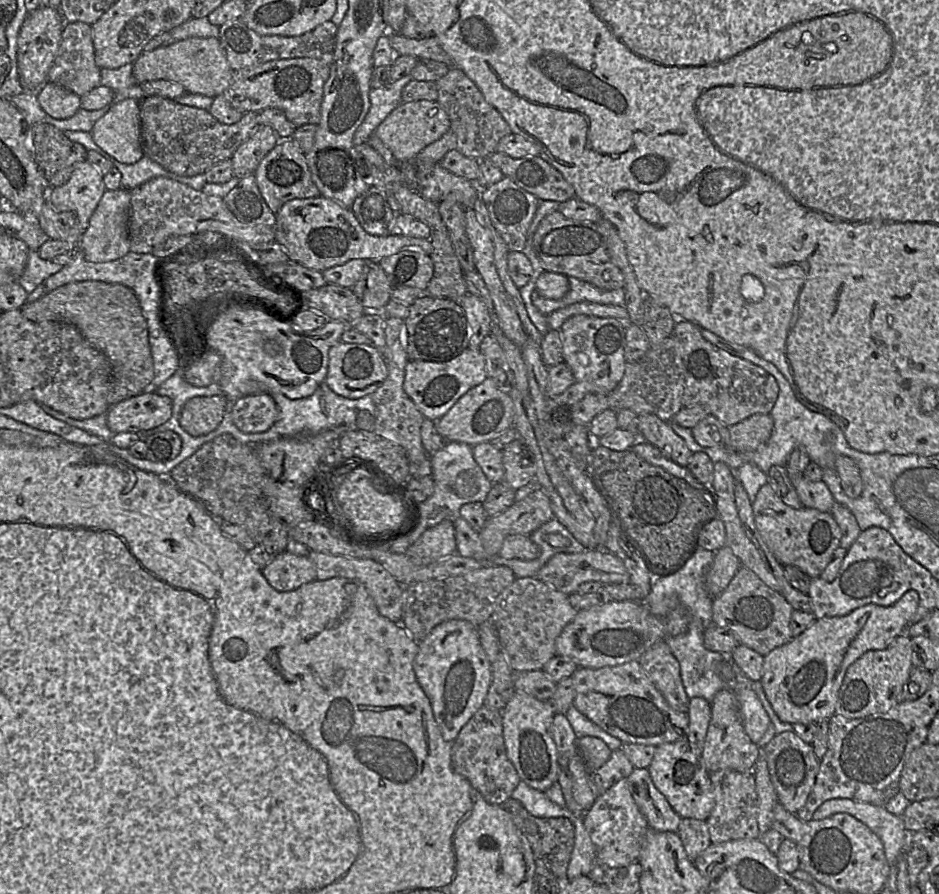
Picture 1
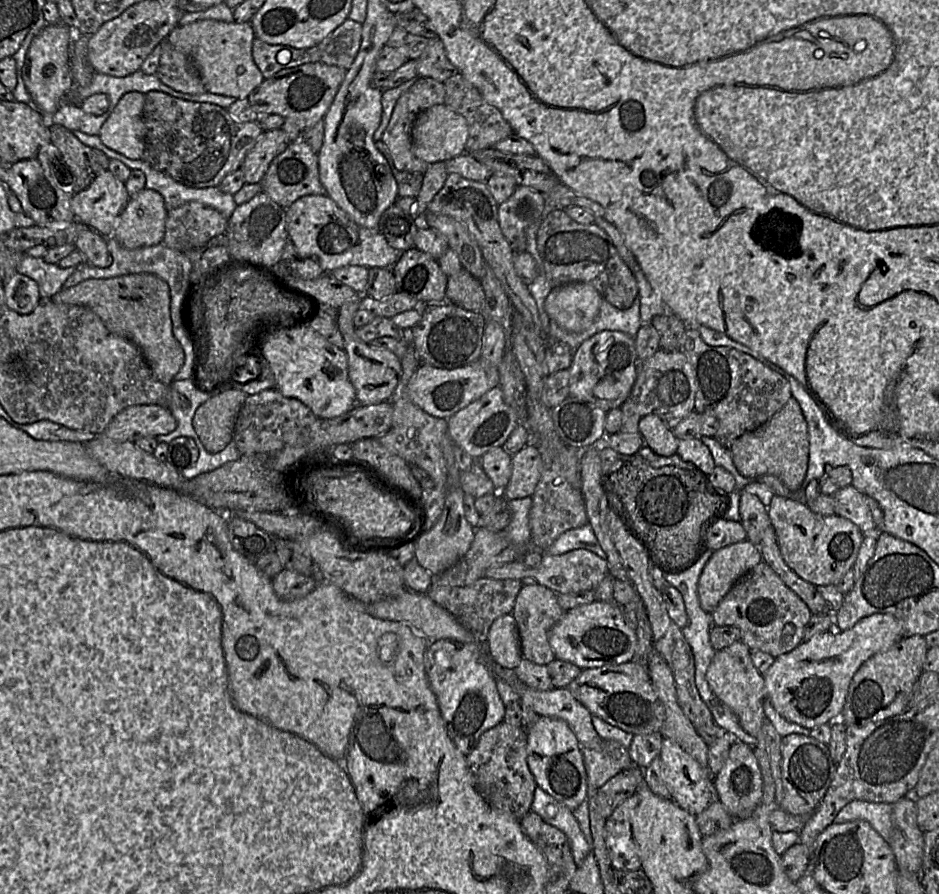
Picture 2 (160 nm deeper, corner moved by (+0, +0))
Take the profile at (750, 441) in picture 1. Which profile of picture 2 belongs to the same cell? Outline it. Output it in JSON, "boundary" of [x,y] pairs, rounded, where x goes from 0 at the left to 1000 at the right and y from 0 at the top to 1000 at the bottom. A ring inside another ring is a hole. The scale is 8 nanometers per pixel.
{"boundary":[[[841,445],[817,472],[786,489],[777,499],[781,518],[792,534],[805,537],[823,531],[842,549],[851,548],[862,517],[860,475],[850,449]]]}

